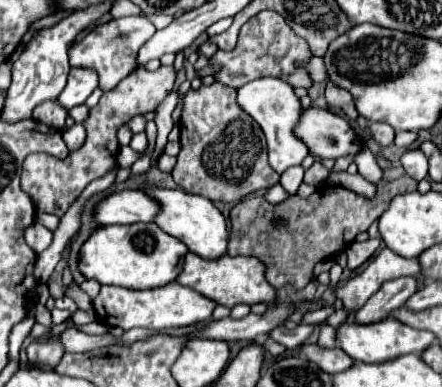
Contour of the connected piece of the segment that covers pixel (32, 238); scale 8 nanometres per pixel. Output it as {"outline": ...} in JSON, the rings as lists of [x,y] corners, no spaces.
{"outline":[[[35,224],[32,233],[30,225],[24,232],[24,236],[26,243],[28,243],[34,251],[44,251],[46,247],[50,247],[50,243],[52,243],[52,239],[54,239],[53,232],[41,224]]]}

